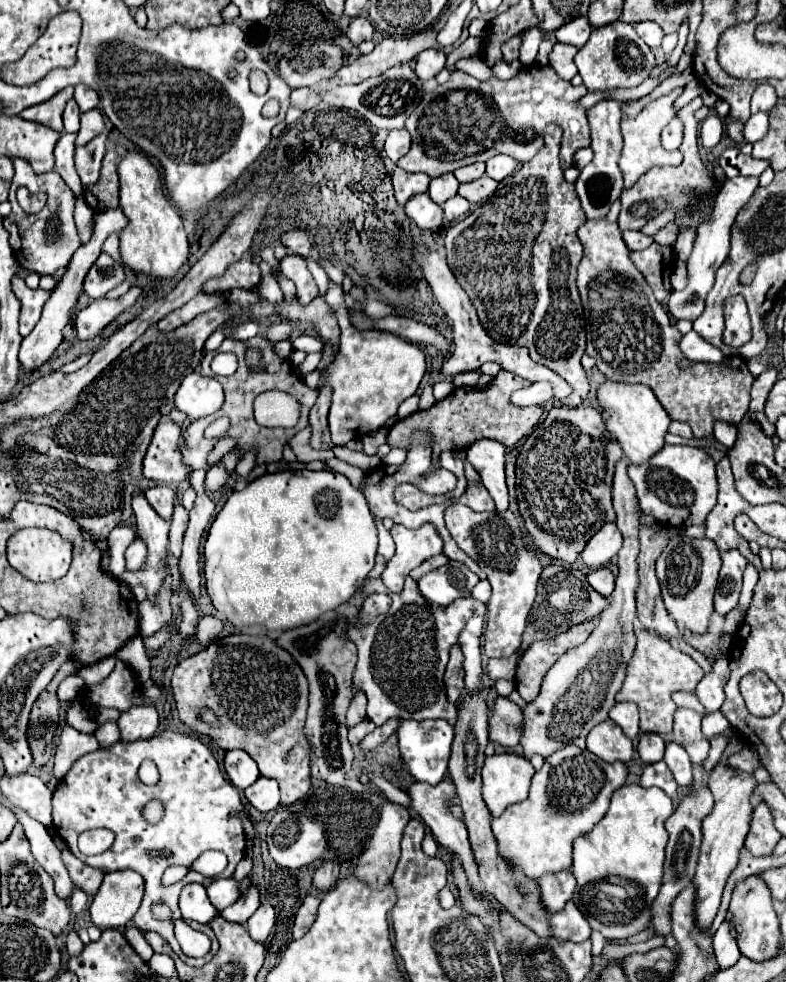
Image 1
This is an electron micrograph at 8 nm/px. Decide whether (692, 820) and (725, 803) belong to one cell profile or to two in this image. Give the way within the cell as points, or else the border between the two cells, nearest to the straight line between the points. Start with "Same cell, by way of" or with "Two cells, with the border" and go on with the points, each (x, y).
Two cells, with the border (694, 875), (695, 868), (698, 866), (699, 856), (701, 855), (703, 841), (702, 823), (712, 812), (715, 805), (713, 795), (707, 788)

